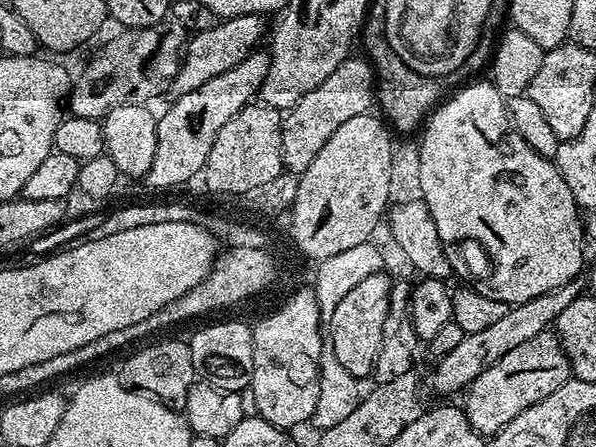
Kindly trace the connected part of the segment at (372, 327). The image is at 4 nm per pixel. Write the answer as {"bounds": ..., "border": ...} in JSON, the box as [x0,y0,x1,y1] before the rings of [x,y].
{"bounds":[328,271,392,378],"border":[[[385,271],[369,274],[362,282],[353,286],[328,315],[328,348],[335,352],[337,361],[357,378],[369,377],[382,349],[384,322],[388,318],[388,302],[392,280]]]}

